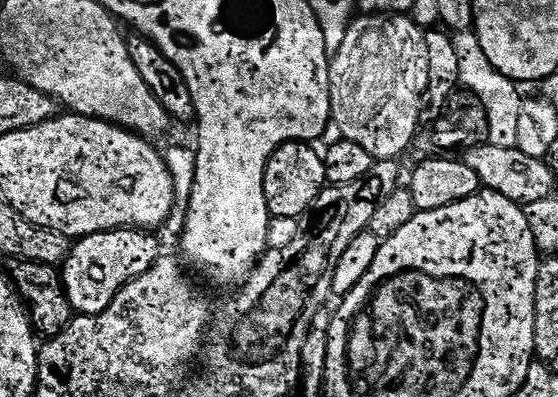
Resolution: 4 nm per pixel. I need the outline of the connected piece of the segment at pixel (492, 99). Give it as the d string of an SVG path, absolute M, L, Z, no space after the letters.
M472 30L455 31L452 43L458 51L458 72L460 73L460 86L468 89L473 99L486 108L488 117L488 142L498 148L517 148L518 140L518 114L522 103L521 87L510 81L490 60L486 60L486 52L482 52L482 44Z

